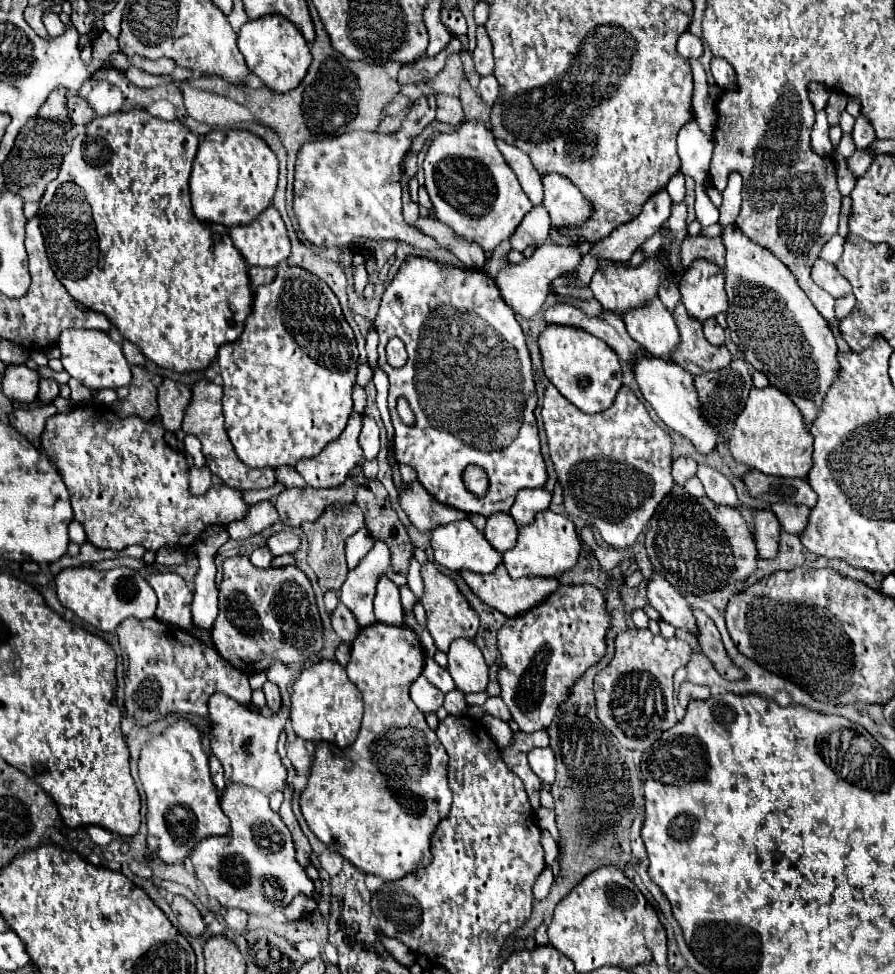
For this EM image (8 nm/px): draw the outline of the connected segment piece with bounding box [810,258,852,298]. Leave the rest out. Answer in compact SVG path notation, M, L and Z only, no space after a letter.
M818 258L812 266L812 272L810 272L812 280L822 288L826 290L830 296L834 298L840 298L840 296L846 296L852 292L850 288L850 282L846 282L846 278L842 278L838 274L838 270L834 268L834 264L830 262L824 262L822 258Z

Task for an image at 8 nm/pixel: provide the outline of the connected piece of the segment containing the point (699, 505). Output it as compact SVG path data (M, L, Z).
M678 484L662 500L646 526L646 552L654 570L662 572L678 592L692 592L696 596L744 582L756 570L758 560L754 536L736 508L714 504L706 496L694 498Z

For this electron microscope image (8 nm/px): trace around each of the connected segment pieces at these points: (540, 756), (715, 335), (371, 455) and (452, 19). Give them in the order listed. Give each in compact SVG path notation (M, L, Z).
M534 748L528 752L528 764L538 774L538 778L546 784L554 782L554 752L552 748Z
M706 320L704 338L714 346L722 346L724 344L724 328L716 320Z
M364 416L362 432L360 432L360 446L364 450L366 460L374 460L378 456L378 426L372 416Z
M442 8L442 22L446 24L448 32L457 35L467 35L467 23L460 10L452 10L452 12L450 12L450 10Z

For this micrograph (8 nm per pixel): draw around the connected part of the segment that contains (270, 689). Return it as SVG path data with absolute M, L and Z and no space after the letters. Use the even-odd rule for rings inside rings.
M266 682L266 684L262 686L262 690L264 690L264 694L266 694L266 704L268 704L268 708L276 714L276 712L280 710L280 706L282 706L282 698L280 698L278 686L272 684L272 682Z

